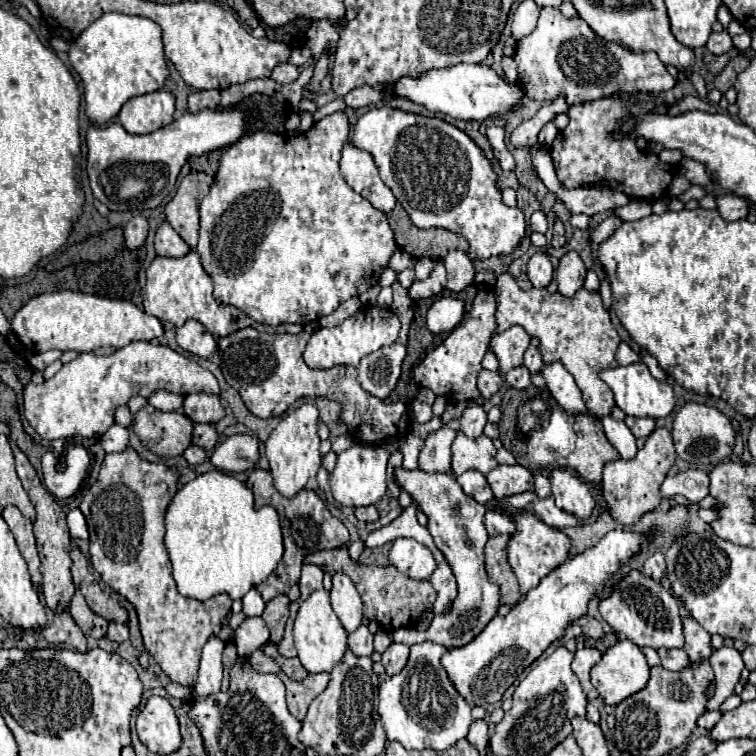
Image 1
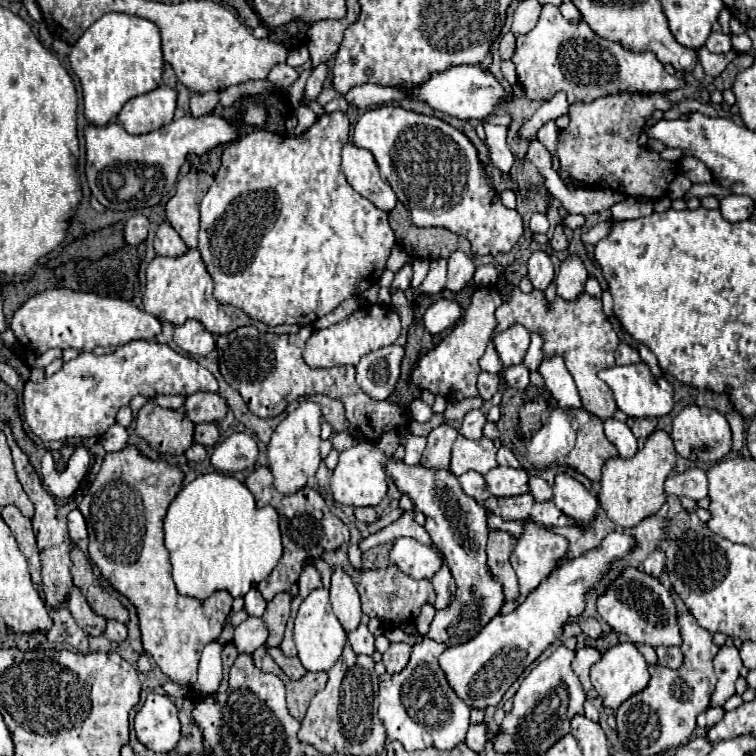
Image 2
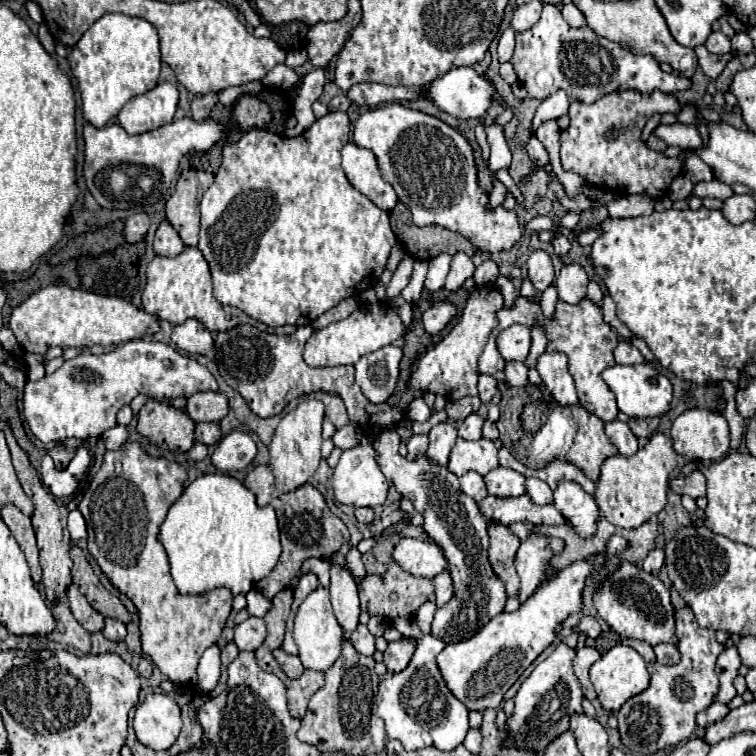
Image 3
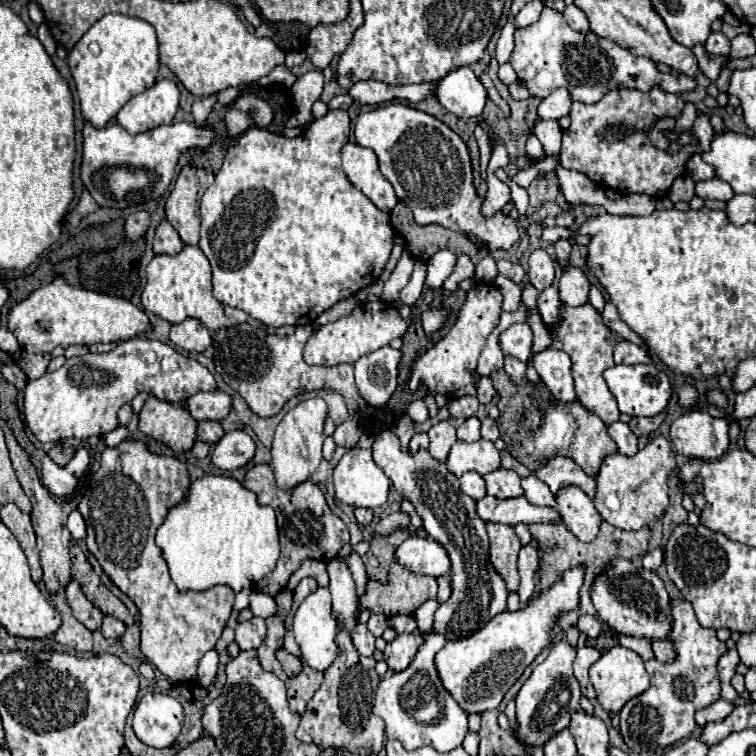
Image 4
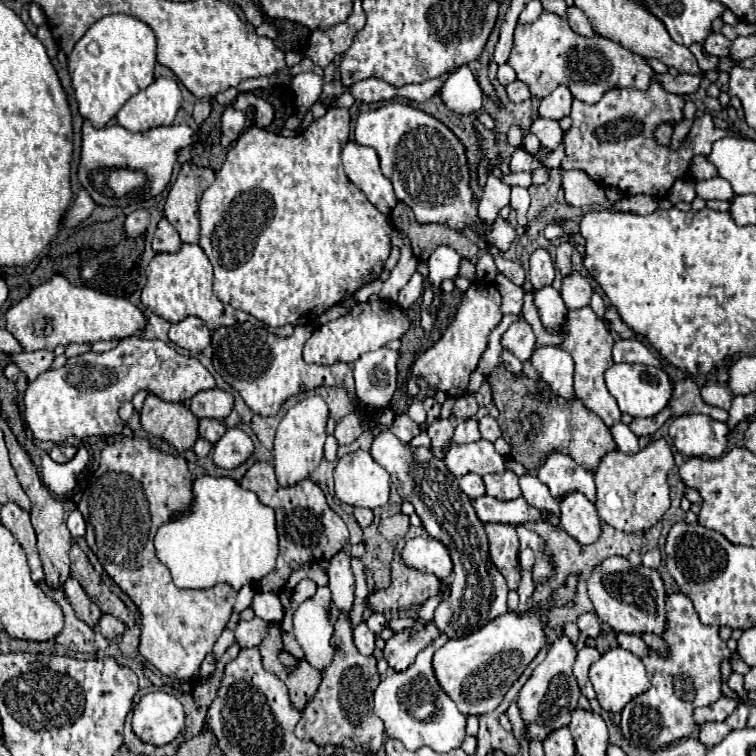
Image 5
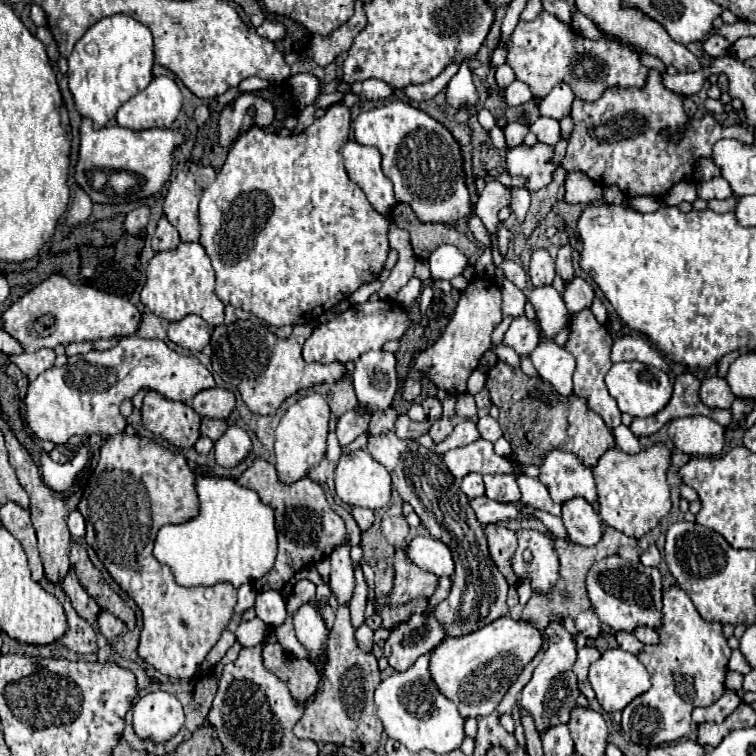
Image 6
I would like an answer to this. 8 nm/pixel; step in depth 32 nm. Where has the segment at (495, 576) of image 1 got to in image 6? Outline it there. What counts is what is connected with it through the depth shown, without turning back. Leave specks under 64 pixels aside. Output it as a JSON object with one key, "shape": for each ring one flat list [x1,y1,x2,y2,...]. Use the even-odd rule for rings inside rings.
{"shape":[[488,524,484,528,484,534,488,538,490,556,496,562,498,570,506,576,508,586,516,586,518,584,518,578,516,578,516,574,512,572,512,566,510,566,512,552,516,550,516,534,512,530,502,528,502,526,496,526,496,524]]}

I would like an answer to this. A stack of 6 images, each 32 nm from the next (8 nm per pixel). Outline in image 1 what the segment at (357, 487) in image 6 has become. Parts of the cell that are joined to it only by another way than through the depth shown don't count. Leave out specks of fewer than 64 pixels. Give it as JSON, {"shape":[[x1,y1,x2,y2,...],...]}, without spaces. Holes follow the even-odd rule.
{"shape":[[354,444,352,448,338,454,336,468,330,476,330,488,332,496,338,504,358,508,358,506,370,506,378,504,380,498,386,494,386,464,390,454,384,452,384,448,374,444]]}

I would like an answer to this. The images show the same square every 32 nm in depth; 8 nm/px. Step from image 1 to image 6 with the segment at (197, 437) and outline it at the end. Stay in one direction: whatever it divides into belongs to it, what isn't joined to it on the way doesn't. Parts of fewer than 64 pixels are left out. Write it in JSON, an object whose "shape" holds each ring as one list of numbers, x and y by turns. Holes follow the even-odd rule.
{"shape":[[202,418,202,426,200,426,200,434,208,436,212,440,218,440,228,428,226,420,212,420,212,418]]}

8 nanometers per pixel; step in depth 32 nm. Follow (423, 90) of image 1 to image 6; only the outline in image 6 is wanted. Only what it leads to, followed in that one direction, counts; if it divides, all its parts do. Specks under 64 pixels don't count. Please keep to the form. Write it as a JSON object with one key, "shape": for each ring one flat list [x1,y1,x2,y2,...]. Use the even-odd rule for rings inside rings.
{"shape":[[465,60,460,64,460,70,448,82,446,96,448,96,448,104,454,106,454,108,478,102,478,94,476,94,472,74,470,74,469,60]]}

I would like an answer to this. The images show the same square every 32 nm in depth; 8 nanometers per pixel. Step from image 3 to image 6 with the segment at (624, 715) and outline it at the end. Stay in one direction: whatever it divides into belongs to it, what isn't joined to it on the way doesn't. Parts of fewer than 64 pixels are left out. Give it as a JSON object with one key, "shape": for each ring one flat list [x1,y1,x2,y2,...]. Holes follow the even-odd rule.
{"shape":[[680,586,662,592,662,626,658,644,644,644,638,660,652,678,652,688,634,698,622,712,622,730,632,742,652,748,680,740,690,732,690,714,696,706,710,706,724,694,724,676,730,660,730,646,720,622,704,620]]}

